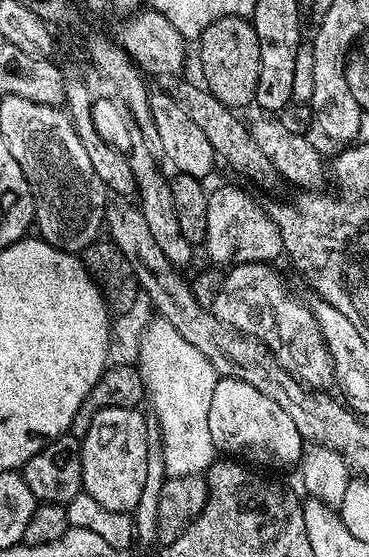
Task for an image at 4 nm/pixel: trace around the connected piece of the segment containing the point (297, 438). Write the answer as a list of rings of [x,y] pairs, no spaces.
[[[221,382],[213,390],[213,403],[209,405],[209,438],[213,438],[213,446],[220,453],[252,465],[264,464],[267,468],[294,469],[305,449],[304,438],[297,426],[293,426],[293,418],[289,418],[273,398],[265,398],[261,390],[238,382]]]

